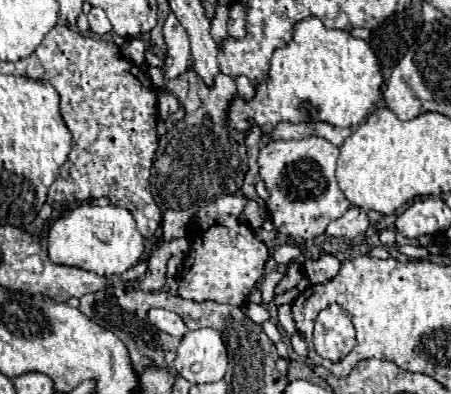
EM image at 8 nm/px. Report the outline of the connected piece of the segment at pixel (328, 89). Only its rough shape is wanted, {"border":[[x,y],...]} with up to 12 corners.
{"border":[[294,25],[226,125],[358,127],[380,97],[370,45]]}

